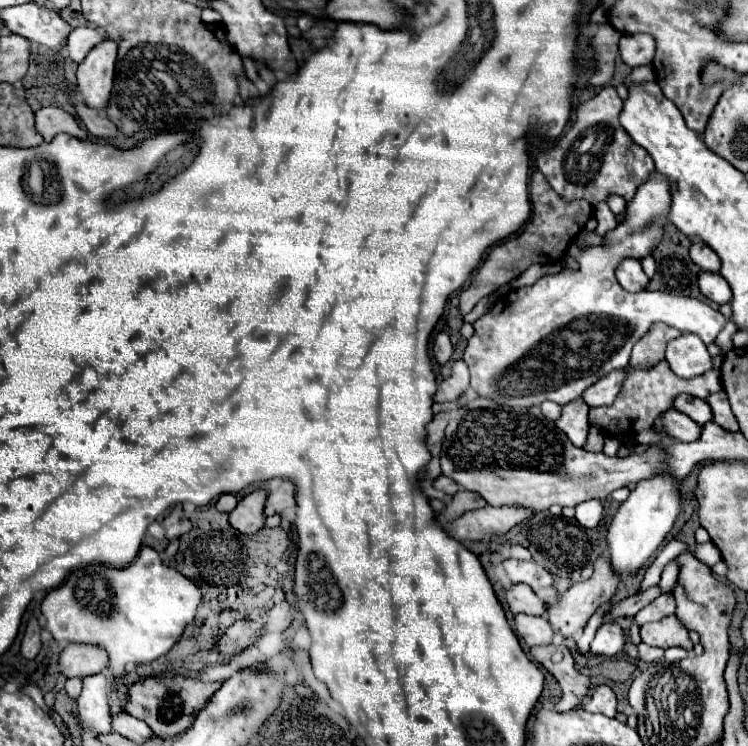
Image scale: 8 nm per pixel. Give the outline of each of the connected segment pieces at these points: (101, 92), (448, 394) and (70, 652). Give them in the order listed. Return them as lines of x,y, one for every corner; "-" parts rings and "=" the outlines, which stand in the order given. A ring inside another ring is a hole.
104,40
94,46
84,62
78,66
78,94
86,106
94,110
106,110
106,102
110,102
112,84
114,84
114,66
116,66
116,44
112,40
=
458,358
452,362
452,374
438,384
434,402
460,402
460,398
464,396
468,386
470,386
468,366
462,358
=
68,644
60,654
60,672
66,678
86,678
106,668
108,656
100,646

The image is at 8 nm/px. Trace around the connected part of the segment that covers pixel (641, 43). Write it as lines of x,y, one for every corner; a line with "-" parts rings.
622,34
620,38
620,56
632,68
652,64
654,50
656,42
650,34

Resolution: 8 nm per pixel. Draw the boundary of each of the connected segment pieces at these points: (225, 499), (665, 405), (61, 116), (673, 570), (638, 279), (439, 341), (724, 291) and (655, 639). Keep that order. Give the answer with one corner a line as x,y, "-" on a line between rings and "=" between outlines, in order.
222,494
216,502
216,508
220,512
232,512
236,508
236,504
238,504
238,498
234,494
=
660,360
652,368
630,368
626,372
626,378
624,378
624,384
616,402
608,408
592,408
588,414
588,422
590,426
598,426
604,434
626,440
626,438
636,436
642,430
650,430
654,426
654,420
666,410
670,410
674,396
688,392
696,398
708,398
712,392
718,392
718,390
722,390
722,378
718,370
708,370
706,374
700,374
688,380
688,378
678,378
670,370
668,362
=
40,108
36,112
36,130
42,134
44,142
50,142
60,132
66,132
78,140
86,140
86,130
72,114
60,108
=
670,562
670,564
664,568
664,572
662,572
662,578
660,578
660,582
658,582
658,588
660,588
662,592
670,594
672,588
674,588
674,584
676,584
676,578
678,578
678,564
676,564
676,562
=
634,258
624,260
618,266
616,276
618,276
618,282
622,284
622,288
626,288
628,292
640,292
648,286
648,276
644,274
640,260
634,260
=
440,332
434,342
432,342
432,354
434,354
434,360
442,366
446,364
450,358
452,358
452,342
448,338
448,334
=
702,270
700,278
698,278
698,286
700,286
700,292
706,298
714,300
716,304
726,304
732,298
730,284
720,274
710,274
710,272
=
672,614
672,616
666,616
658,622
648,622
640,628
640,636
642,636
642,642
644,644
650,644
650,646
660,646
660,648
672,648
672,646
680,646
688,652
692,652
694,644
688,636
688,630
680,624
680,620

